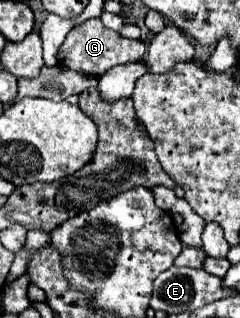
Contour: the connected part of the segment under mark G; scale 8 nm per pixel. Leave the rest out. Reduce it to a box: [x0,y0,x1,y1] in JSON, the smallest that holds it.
[58,18,146,76]

